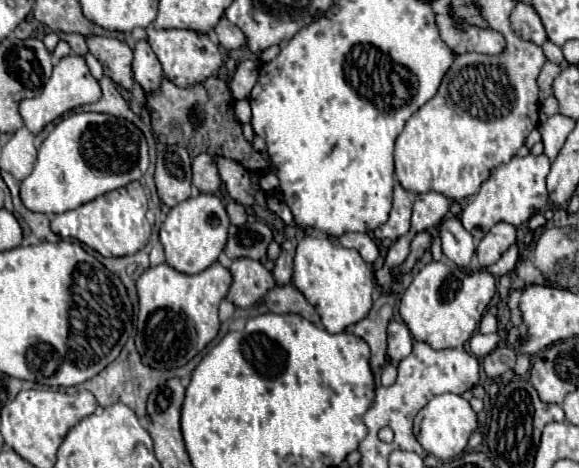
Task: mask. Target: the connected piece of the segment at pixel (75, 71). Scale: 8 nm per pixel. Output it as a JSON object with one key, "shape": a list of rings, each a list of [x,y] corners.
{"shape":[[[65,56],[65,58],[59,60],[59,64],[53,66],[53,74],[51,74],[49,82],[45,84],[43,92],[37,98],[23,100],[21,106],[19,106],[19,112],[23,116],[25,126],[33,134],[39,134],[45,128],[45,124],[61,118],[65,112],[69,112],[69,110],[73,110],[77,106],[93,104],[95,100],[99,100],[99,96],[101,96],[101,88],[97,84],[97,80],[91,76],[83,56]]]}

